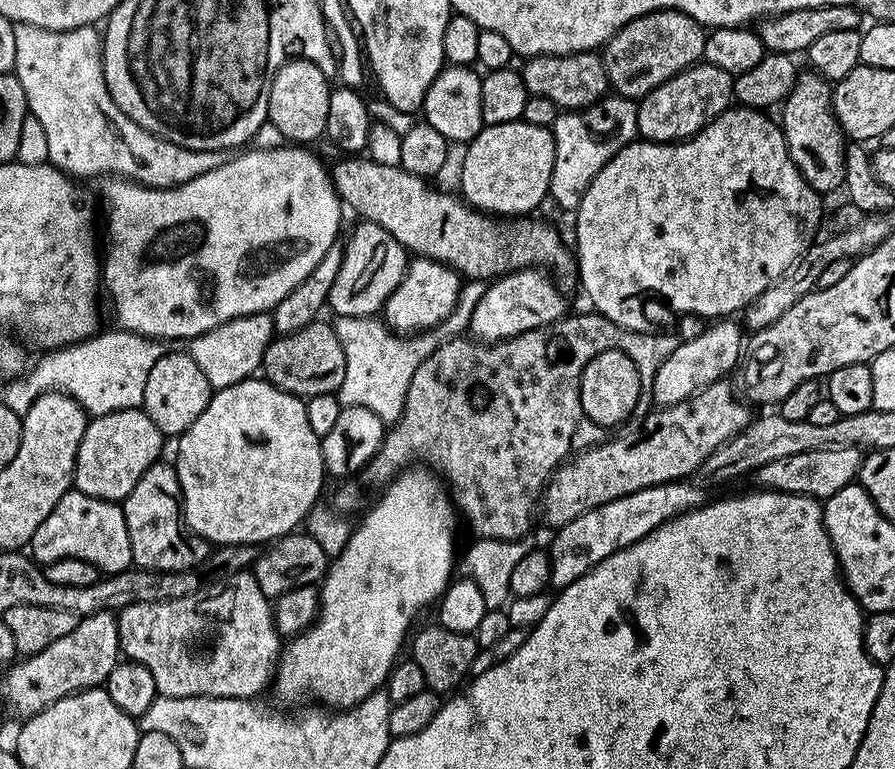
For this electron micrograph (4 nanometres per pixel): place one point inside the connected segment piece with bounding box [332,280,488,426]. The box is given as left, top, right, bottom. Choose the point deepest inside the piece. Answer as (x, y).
(380, 363)

